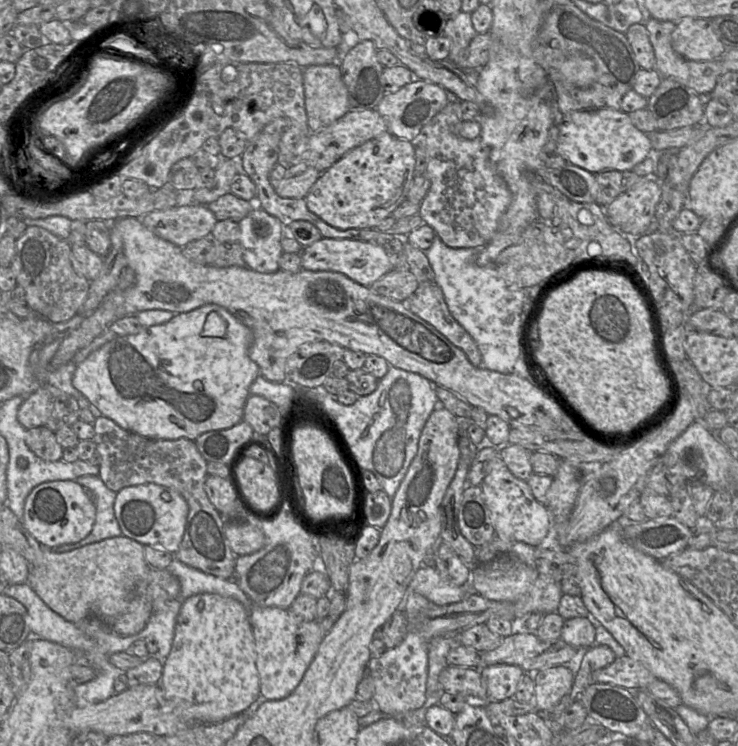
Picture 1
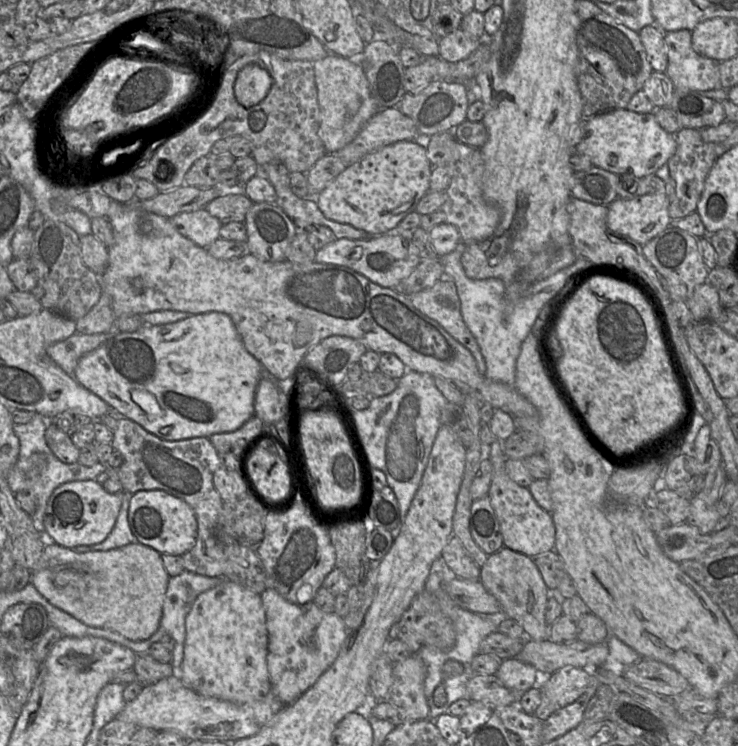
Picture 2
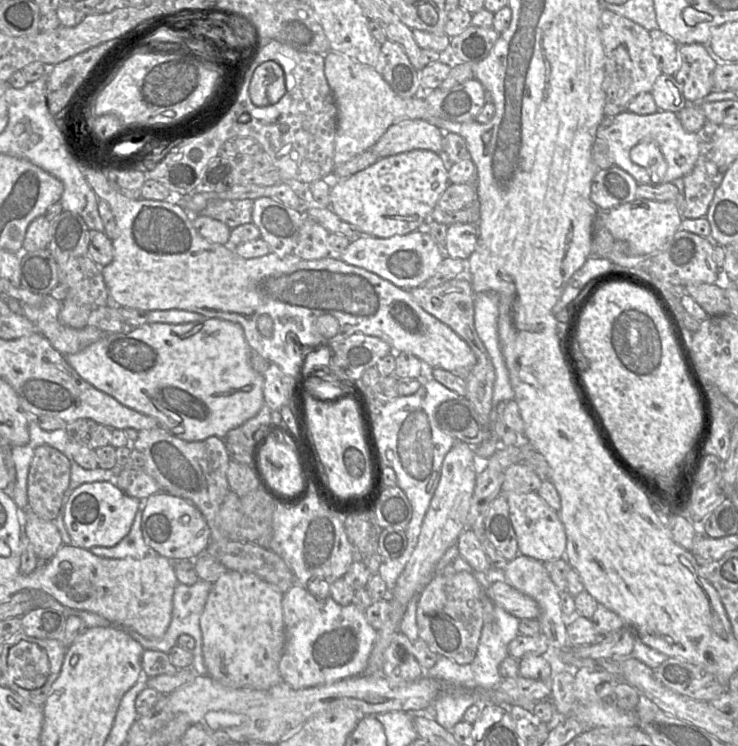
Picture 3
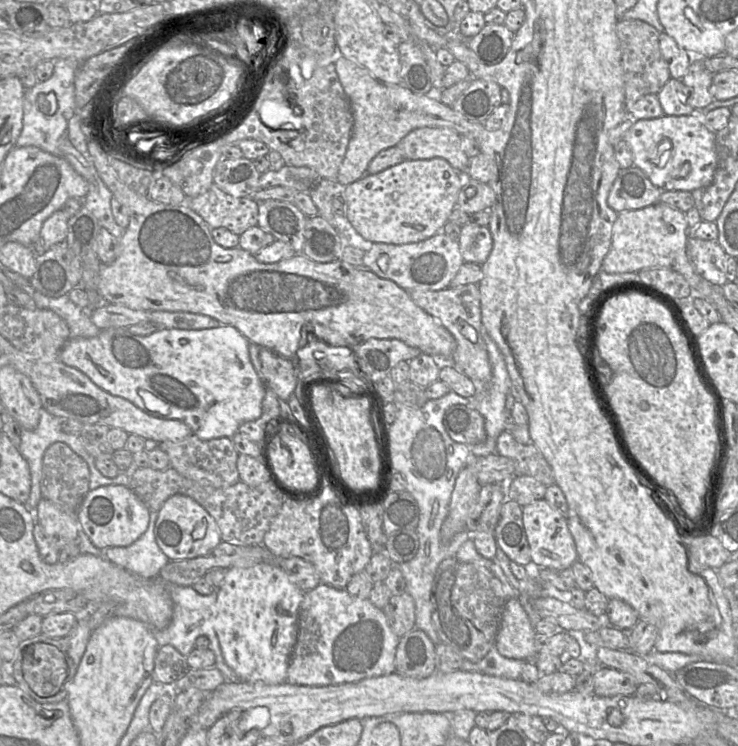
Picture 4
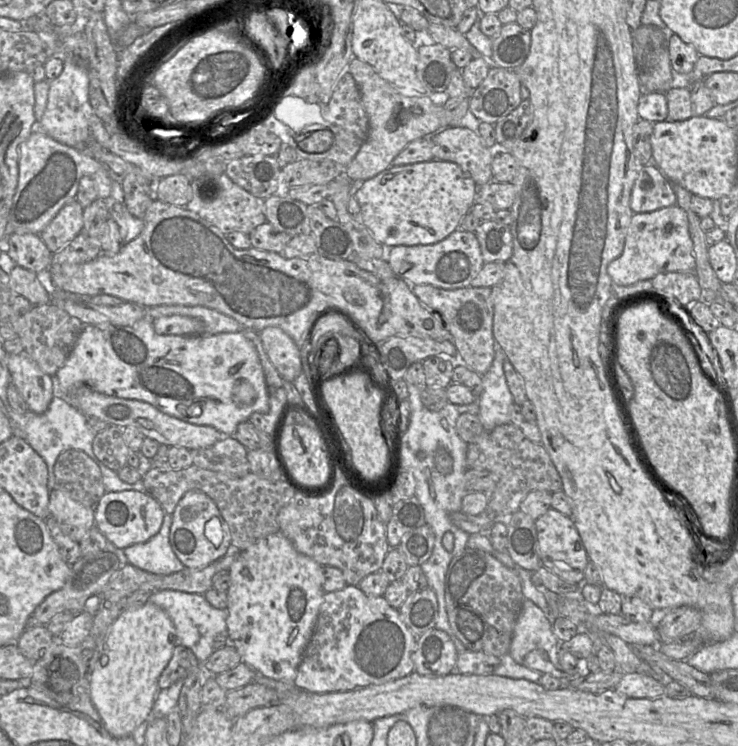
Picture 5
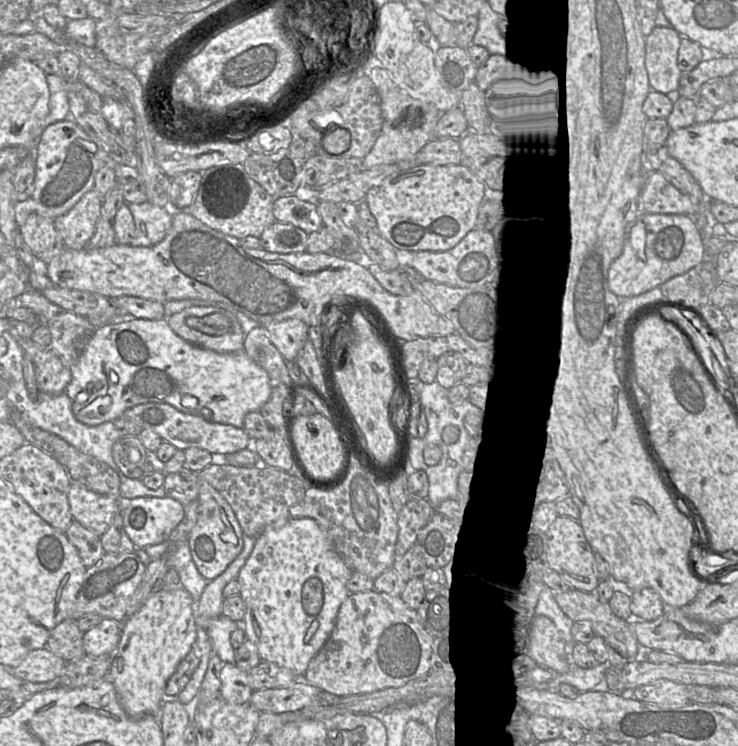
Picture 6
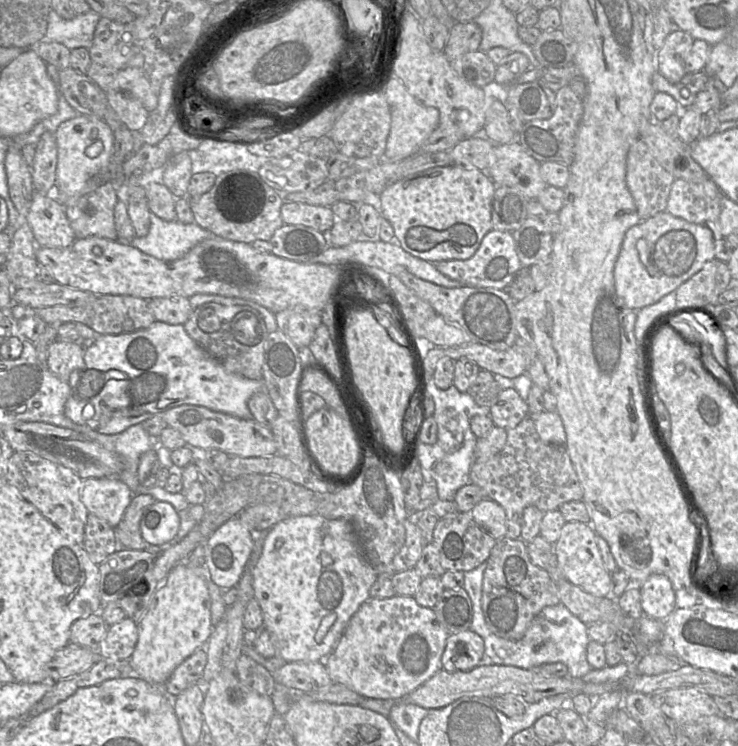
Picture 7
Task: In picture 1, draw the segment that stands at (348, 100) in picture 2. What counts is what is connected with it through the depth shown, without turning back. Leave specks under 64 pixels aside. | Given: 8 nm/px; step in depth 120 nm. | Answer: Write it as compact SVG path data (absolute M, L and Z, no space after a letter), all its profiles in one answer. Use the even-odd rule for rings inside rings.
M338 63L302 69L308 126L311 132L315 132L350 111L348 92Z

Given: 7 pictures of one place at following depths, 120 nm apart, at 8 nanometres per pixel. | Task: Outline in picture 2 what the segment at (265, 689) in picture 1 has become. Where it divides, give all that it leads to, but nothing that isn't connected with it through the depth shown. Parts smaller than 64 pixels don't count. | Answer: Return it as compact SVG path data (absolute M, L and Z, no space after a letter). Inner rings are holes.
M274 589L264 590L260 597L266 616L266 663L272 694L283 705L291 704L311 688L332 665L347 644L351 632L342 617L334 612L323 612L312 602L290 603Z

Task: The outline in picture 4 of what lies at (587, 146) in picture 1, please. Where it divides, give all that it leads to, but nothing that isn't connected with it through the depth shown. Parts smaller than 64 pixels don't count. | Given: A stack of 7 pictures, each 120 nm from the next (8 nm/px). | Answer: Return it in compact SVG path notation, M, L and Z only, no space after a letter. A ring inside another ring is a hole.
M666 115L657 118L635 120L625 134L625 141L633 154L635 167L641 169L649 180L662 190L684 190L694 191L709 186L714 178L717 167L717 153L715 148L715 133L709 130L696 115ZM663 140L669 140L672 148L660 158L658 148Z

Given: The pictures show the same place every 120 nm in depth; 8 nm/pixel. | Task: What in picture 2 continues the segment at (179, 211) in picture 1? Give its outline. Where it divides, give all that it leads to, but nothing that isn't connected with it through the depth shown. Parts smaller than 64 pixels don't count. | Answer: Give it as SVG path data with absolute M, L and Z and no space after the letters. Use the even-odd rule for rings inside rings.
M205 208L168 218L175 229L200 247L208 247L220 238L221 222Z

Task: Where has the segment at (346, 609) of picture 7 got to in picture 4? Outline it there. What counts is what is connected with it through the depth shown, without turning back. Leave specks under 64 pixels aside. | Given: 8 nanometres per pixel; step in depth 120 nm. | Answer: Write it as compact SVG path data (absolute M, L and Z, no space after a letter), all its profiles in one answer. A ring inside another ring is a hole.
M260 563L248 568L232 567L226 570L224 581L216 590L213 627L225 664L241 681L265 684L287 682L303 597L304 591L276 566Z

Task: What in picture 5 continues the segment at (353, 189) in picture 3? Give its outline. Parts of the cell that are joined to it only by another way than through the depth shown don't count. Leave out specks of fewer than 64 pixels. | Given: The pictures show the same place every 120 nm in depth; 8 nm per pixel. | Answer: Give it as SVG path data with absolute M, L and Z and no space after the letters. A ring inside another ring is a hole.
M430 160L390 166L365 180L354 197L361 209L360 220L374 239L385 246L431 245L458 229L461 219L475 203L477 184L456 163Z

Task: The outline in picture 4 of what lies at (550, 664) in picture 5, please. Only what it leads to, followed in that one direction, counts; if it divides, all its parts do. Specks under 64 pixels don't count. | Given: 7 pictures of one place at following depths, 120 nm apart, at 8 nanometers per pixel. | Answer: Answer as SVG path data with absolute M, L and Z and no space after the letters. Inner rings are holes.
M517 596L504 605L495 646L504 657L530 661L538 653L538 636L524 600Z

